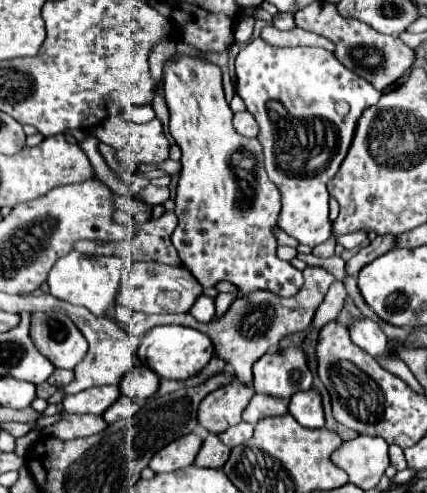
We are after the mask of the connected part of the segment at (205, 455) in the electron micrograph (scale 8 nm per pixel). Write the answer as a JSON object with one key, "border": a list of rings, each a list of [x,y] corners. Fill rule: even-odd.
{"border":[[[210,434],[204,440],[194,464],[204,466],[204,468],[222,468],[226,464],[228,456],[230,456],[230,448],[226,444],[222,444],[218,436]]]}

